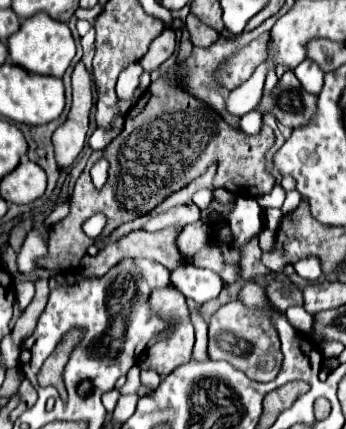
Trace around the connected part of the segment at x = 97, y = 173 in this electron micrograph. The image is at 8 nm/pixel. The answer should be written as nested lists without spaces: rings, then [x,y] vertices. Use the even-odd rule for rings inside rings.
[[[100,160],[94,164],[92,178],[94,178],[96,188],[102,188],[102,184],[106,184],[106,178],[108,178],[108,162],[106,160]]]

